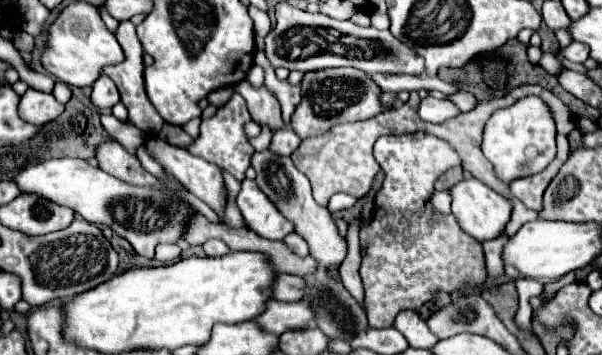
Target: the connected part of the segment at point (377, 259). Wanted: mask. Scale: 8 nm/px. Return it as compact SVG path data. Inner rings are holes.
M414 132L402 136L381 136L374 144L374 158L382 166L386 178L382 190L376 194L376 208L372 222L360 230L360 248L362 248L362 266L360 276L366 290L366 310L368 324L372 328L390 328L394 318L402 310L416 310L426 300L430 300L438 290L448 294L456 292L462 284L482 284L486 280L484 252L482 244L462 232L452 214L440 214L434 210L430 198L434 194L434 182L454 166L462 166L460 156L452 146L432 134Z

